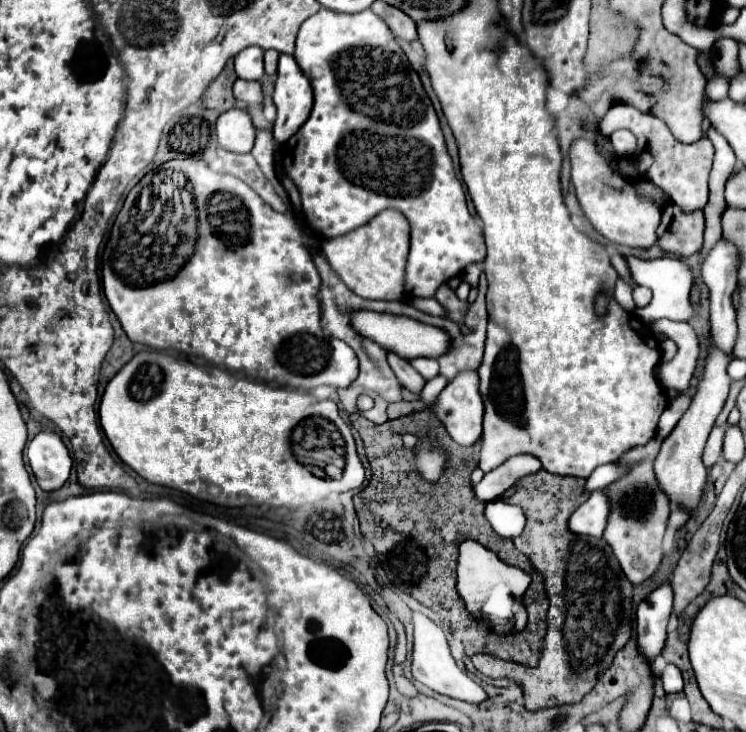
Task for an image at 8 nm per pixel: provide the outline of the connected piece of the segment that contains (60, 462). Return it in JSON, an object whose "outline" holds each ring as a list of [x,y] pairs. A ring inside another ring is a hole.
{"outline":[[[42,431],[30,441],[28,461],[40,489],[44,491],[60,489],[70,477],[72,457],[62,439],[52,431]]]}

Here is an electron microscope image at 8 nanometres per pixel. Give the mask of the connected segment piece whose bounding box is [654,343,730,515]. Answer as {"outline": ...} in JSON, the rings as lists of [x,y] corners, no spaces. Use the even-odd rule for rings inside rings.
{"outline":[[[712,343],[712,353],[706,361],[704,379],[698,385],[698,393],[692,397],[690,409],[678,421],[674,431],[664,439],[662,449],[654,461],[654,475],[656,475],[656,481],[662,489],[662,493],[666,493],[668,501],[672,501],[674,505],[684,507],[690,515],[694,515],[698,511],[698,505],[700,505],[700,499],[704,493],[706,467],[702,463],[702,451],[704,451],[706,439],[712,431],[712,425],[728,397],[728,387],[730,387],[730,377],[726,373],[728,363],[730,363],[730,359]]]}

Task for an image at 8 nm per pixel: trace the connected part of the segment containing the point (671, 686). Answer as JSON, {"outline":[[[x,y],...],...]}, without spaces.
{"outline":[[[668,665],[662,673],[662,683],[664,683],[664,691],[666,693],[678,693],[682,691],[684,687],[684,681],[682,681],[682,673],[676,665]]]}

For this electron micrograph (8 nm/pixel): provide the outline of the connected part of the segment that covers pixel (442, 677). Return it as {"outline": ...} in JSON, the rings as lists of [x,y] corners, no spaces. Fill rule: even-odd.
{"outline":[[[418,611],[412,613],[412,623],[414,623],[414,649],[412,649],[412,667],[410,667],[412,677],[442,695],[464,699],[468,703],[486,701],[484,689],[478,683],[474,683],[464,671],[458,669],[458,665],[448,649],[444,631],[432,619],[428,619],[426,615],[422,615]]]}

